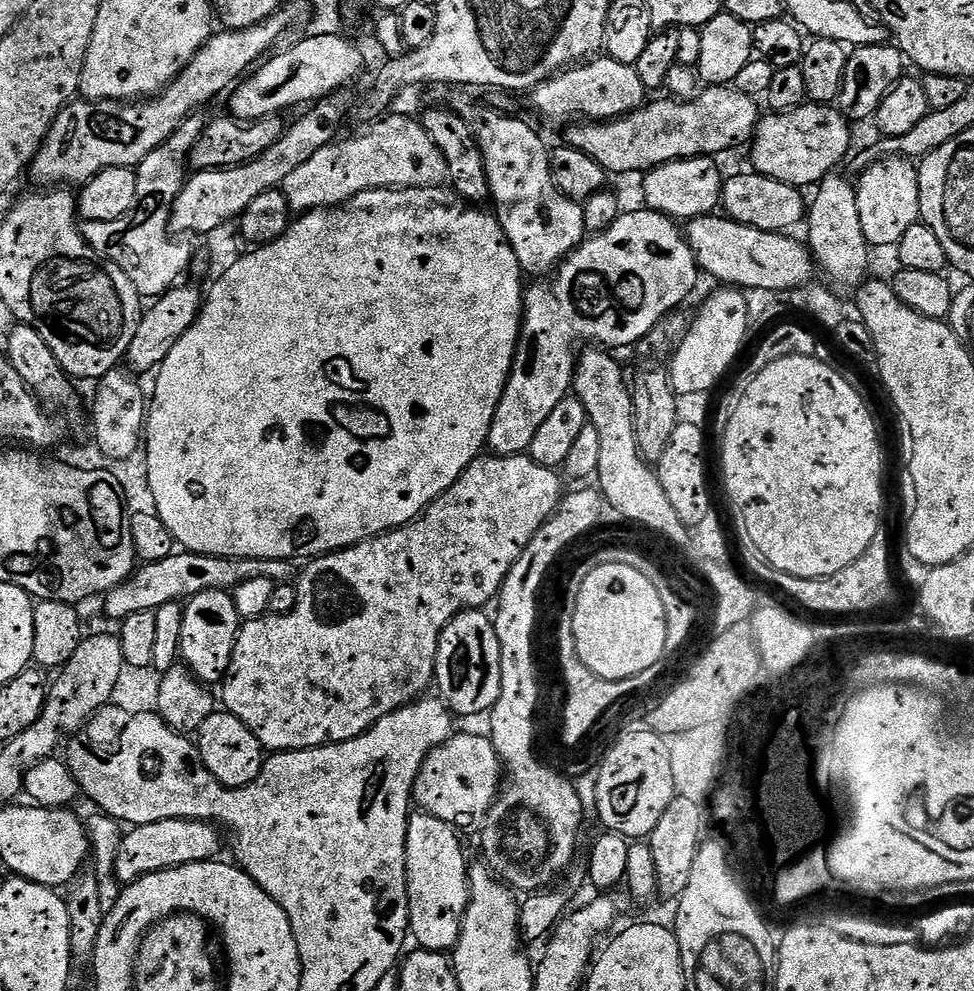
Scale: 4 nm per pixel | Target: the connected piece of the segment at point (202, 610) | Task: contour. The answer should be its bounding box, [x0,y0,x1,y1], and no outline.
[179,590,241,686]

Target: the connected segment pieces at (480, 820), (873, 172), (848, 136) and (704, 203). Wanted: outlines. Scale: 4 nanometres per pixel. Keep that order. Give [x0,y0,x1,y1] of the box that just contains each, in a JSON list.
[[412,732,502,830],[856,158,920,249],[751,102,852,190],[643,156,725,222]]

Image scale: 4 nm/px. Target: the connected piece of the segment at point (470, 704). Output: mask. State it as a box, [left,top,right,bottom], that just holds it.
[434,610,502,717]

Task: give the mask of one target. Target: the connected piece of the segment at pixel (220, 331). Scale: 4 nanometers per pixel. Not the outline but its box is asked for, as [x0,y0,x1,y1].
[146,187,526,562]

